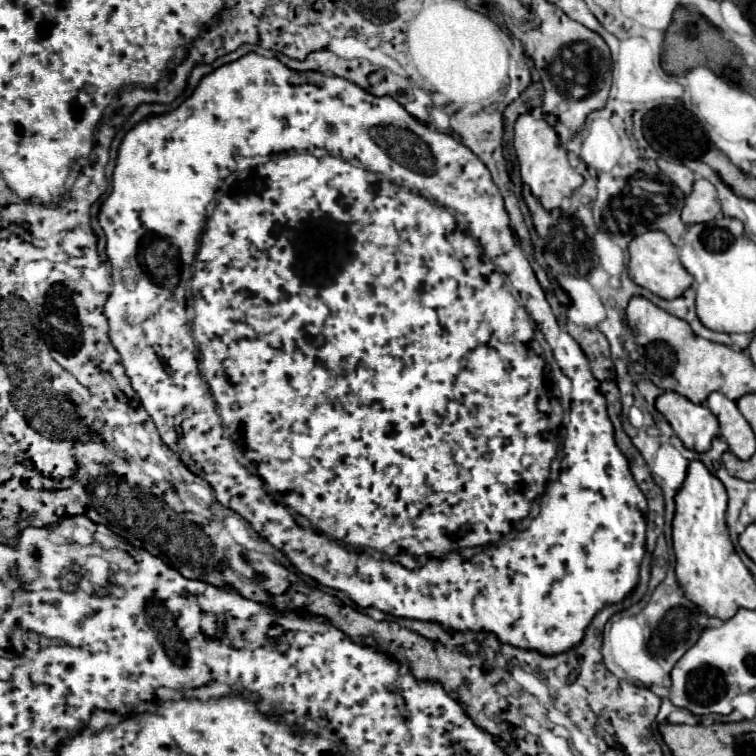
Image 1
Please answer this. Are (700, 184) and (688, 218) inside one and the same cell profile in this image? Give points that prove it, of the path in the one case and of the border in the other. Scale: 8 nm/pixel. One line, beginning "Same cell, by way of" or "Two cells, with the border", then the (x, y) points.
Same cell, by way of (698, 203)

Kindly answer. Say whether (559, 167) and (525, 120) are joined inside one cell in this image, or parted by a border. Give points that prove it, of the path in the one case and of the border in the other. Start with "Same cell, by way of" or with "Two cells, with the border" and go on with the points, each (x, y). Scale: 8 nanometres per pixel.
Same cell, by way of (538, 146)

